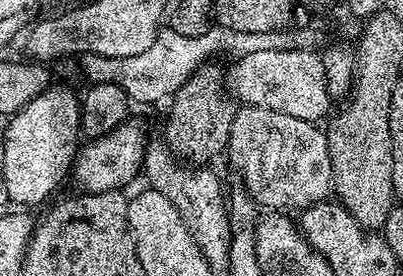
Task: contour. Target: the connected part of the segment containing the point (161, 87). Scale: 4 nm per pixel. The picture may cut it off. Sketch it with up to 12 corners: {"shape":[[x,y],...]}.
{"shape":[[321,19],[275,31],[211,25],[185,38],[163,25],[139,55],[78,54],[90,84],[132,102],[166,100],[223,51],[319,53]]}

